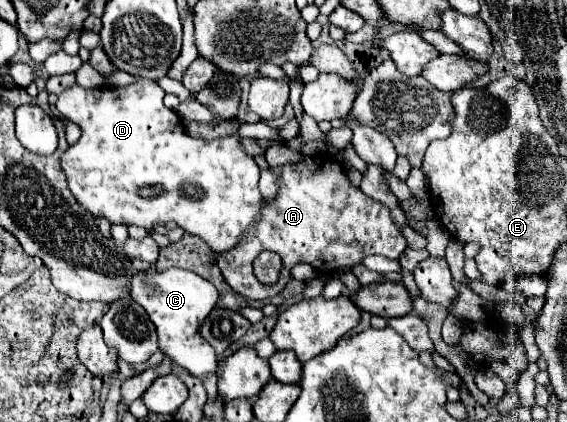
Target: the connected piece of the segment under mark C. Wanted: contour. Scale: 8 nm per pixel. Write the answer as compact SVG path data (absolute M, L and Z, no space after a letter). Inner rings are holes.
M169 267L161 273L151 273L151 269L147 269L133 275L129 283L129 295L147 311L149 319L157 327L159 349L167 357L171 357L177 365L185 367L195 377L203 377L215 371L215 351L209 347L209 343L205 343L205 339L201 339L199 333L201 323L207 319L219 297L219 291L209 281L195 275L193 271L179 267Z

